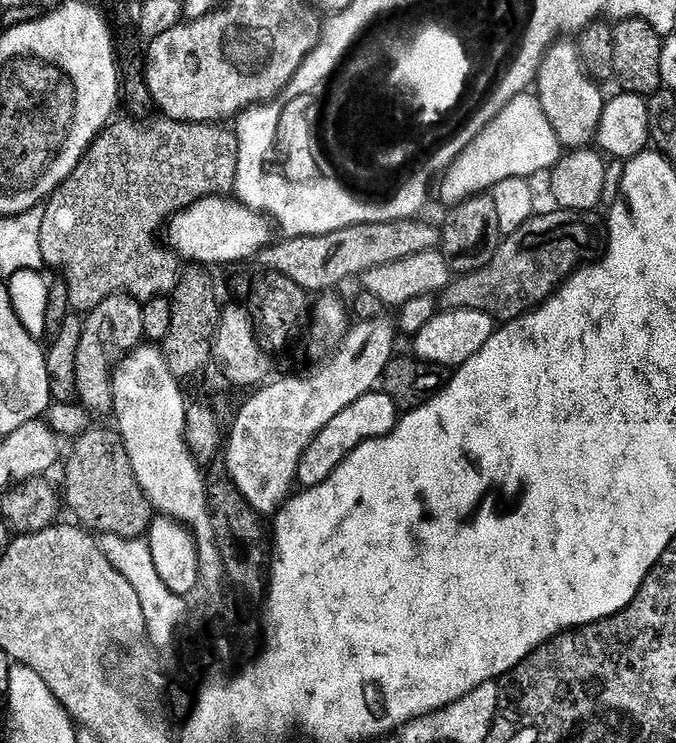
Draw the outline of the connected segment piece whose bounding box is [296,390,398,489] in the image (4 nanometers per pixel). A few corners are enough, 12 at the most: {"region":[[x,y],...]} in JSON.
{"region":[[383,390],[346,406],[312,439],[301,489],[338,470],[359,444],[390,434],[398,406]]}

